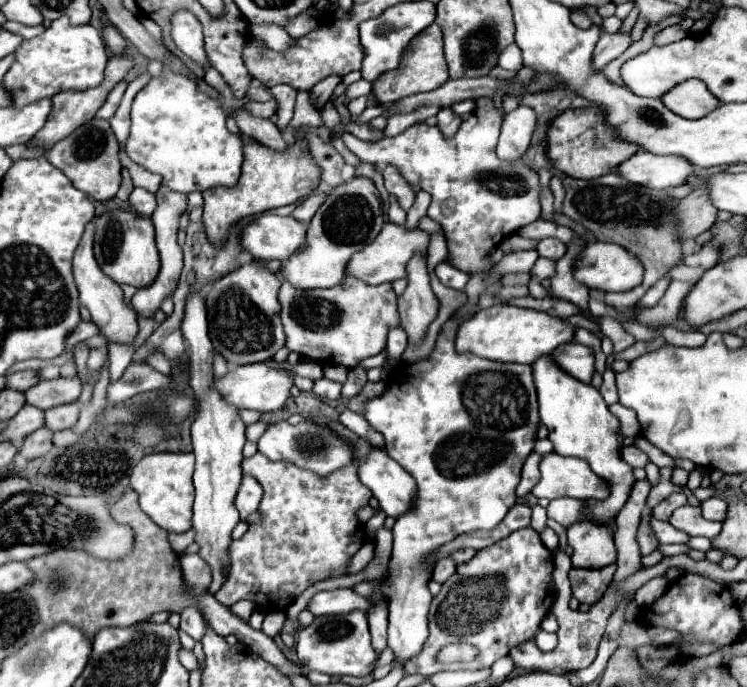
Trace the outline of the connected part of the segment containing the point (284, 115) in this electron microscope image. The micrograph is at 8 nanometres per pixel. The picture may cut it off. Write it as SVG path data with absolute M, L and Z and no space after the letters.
M274 85L272 89L272 95L278 103L278 121L276 121L276 127L284 129L290 119L292 119L292 113L294 113L294 101L296 101L296 89L290 87L290 85Z

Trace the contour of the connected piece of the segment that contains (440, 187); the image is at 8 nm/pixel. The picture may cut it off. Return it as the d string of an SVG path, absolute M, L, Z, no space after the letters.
M482 97L452 139L444 139L438 127L426 123L412 125L396 137L376 143L364 143L350 133L342 133L346 147L360 159L376 165L396 165L410 185L420 185L432 195L428 217L442 225L448 243L448 263L468 275L488 273L494 263L486 263L486 255L508 235L540 217L538 173L522 161L502 163L496 159L496 141L502 117L494 109L492 99Z

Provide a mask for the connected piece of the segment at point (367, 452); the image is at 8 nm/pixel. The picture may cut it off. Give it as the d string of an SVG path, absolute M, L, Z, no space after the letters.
M330 423L330 427L338 427L338 431L342 431L342 435L350 435L350 439L354 439L354 443L358 443L358 455L356 455L356 459L366 457L366 463L362 463L360 469L358 469L358 477L360 477L360 481L366 487L370 487L372 495L380 501L380 509L388 517L394 517L394 519L398 519L400 515L408 513L414 507L414 503L416 503L416 483L414 483L412 475L406 469L402 469L398 463L394 463L394 459L390 459L386 455L386 451L374 449L366 439L356 437L352 431L348 431L346 427L342 427L340 423Z

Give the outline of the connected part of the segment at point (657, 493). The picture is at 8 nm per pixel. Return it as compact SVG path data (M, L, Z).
M664 467L660 469L660 483L650 491L648 495L648 509L654 509L660 501L664 501L666 497L674 495L674 493L684 493L687 496L688 503L692 506L699 506L701 504L696 497L692 494L686 486L678 487L670 483L670 475L672 475L672 469L670 467Z

